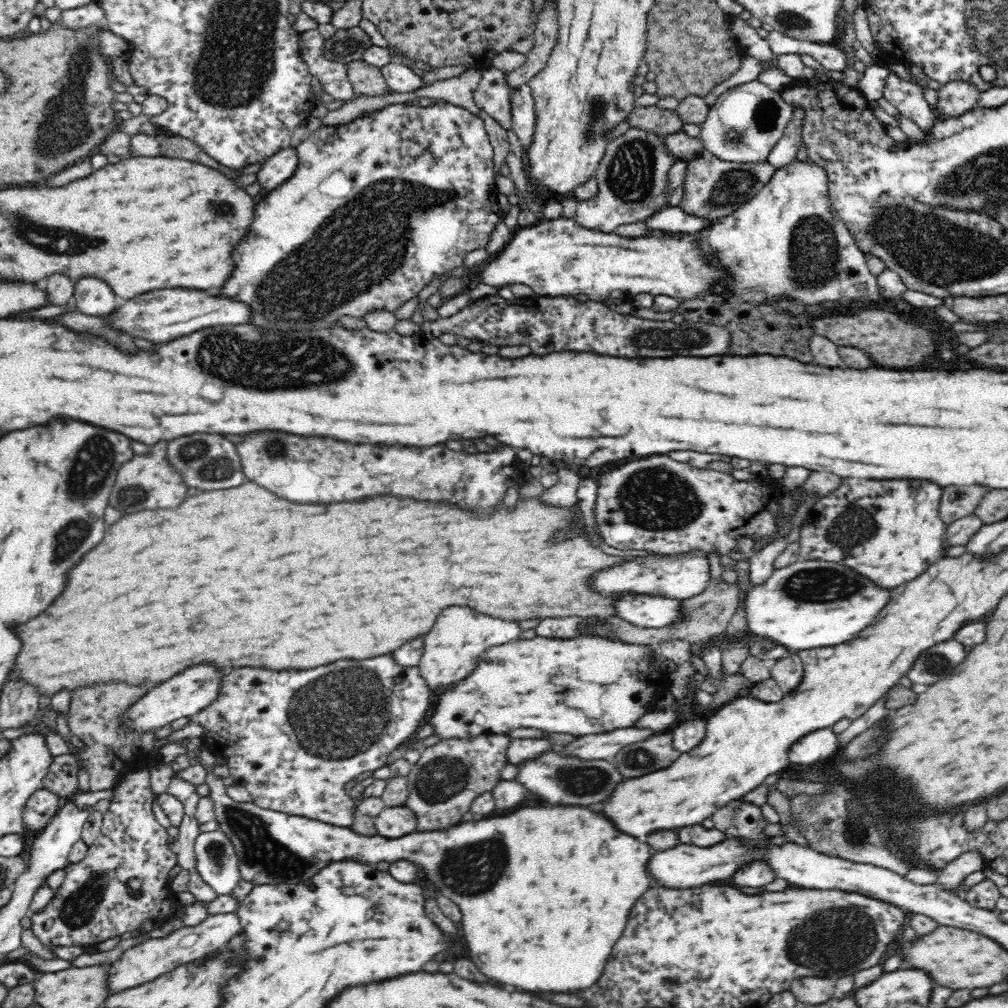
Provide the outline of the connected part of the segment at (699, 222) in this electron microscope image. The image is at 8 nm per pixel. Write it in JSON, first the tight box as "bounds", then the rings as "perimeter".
{"bounds":[644,206,712,235],"perimeter":[[[668,206],[648,216],[644,223],[652,230],[692,235],[708,227],[712,222],[696,217],[696,215],[689,215],[678,206]]]}

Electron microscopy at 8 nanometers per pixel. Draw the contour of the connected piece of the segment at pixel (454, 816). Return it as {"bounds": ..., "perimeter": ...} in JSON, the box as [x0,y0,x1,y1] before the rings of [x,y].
{"bounds":[405,734,511,831],"perimeter":[[[488,734],[471,739],[446,739],[420,750],[421,756],[407,775],[409,796],[405,802],[417,816],[416,831],[442,830],[460,823],[460,818],[471,808],[477,796],[491,792],[501,781],[500,772],[508,764],[507,748],[511,737],[509,735]]]}

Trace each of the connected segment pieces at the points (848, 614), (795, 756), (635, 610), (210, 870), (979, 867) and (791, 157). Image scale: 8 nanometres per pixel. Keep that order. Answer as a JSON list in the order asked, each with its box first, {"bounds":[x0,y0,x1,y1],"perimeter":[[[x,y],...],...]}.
[{"bounds":[743,560,890,651],"perimeter":[[[798,560],[793,564],[774,569],[774,573],[763,584],[752,586],[743,600],[747,627],[756,636],[772,639],[777,644],[792,650],[804,651],[808,648],[832,647],[852,641],[854,636],[874,622],[880,610],[886,606],[890,591],[875,588],[870,581],[852,569],[825,560]]]},{"bounds":[789,728,838,765],"perimeter":[[[831,728],[815,730],[789,748],[789,760],[797,765],[814,765],[832,758],[837,752],[838,743],[838,737]]]},{"bounds":[616,596,680,628],"perimeter":[[[622,596],[616,602],[616,616],[640,628],[662,628],[676,622],[680,612],[678,599],[660,596]]]},{"bounds":[195,829,240,895],"perimeter":[[[220,829],[201,832],[195,842],[196,870],[219,895],[229,895],[240,882],[232,841]]]},{"bounds":[937,849,986,891],"perimeter":[[[977,849],[968,850],[957,856],[952,862],[948,862],[942,868],[937,883],[946,891],[952,888],[960,888],[962,880],[973,872],[982,871],[986,866],[982,853]]]},{"bounds":[767,110,804,172],"perimeter":[[[803,110],[792,111],[792,118],[787,122],[784,134],[778,139],[768,155],[767,161],[776,172],[790,166],[790,164],[794,164],[796,152],[800,150],[802,145],[800,134],[802,118],[804,118]]]}]

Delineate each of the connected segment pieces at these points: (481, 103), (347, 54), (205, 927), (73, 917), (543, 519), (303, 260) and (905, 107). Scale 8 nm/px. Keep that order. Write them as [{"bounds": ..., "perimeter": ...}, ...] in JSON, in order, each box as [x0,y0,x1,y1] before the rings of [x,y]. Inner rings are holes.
[{"bounds":[474,67,512,131],"perimeter":[[[493,67],[484,71],[474,90],[474,101],[482,111],[508,131],[512,129],[512,88],[507,76],[508,74]]]},{"bounds":[324,27,372,65],"perimeter":[[[361,27],[338,29],[334,36],[324,42],[324,58],[332,64],[346,65],[359,60],[372,46],[370,36]]]},{"bounds":[106,912,242,996],"perimeter":[[[237,912],[221,915],[208,915],[194,927],[180,927],[163,938],[151,938],[125,950],[120,958],[108,965],[106,970],[106,989],[109,996],[124,992],[129,988],[156,980],[162,974],[173,971],[180,965],[201,961],[205,955],[222,948],[233,936],[242,930]]]},{"bounds":[29,770,179,948],"perimeter":[[[132,770],[117,786],[116,795],[111,800],[109,810],[103,814],[100,836],[88,849],[88,854],[77,863],[69,863],[65,870],[65,879],[57,888],[56,896],[46,904],[46,908],[29,913],[31,930],[37,938],[50,948],[57,946],[80,946],[91,948],[108,938],[121,936],[125,932],[136,931],[145,920],[164,923],[174,915],[179,905],[173,892],[167,886],[168,873],[178,865],[176,853],[168,846],[168,833],[152,813],[152,800],[155,794],[151,790],[149,770]],[[131,878],[140,880],[138,891],[129,887]]]},{"bounds":[10,482,624,696],"perimeter":[[[246,482],[228,490],[202,492],[180,504],[176,510],[146,510],[138,514],[124,516],[116,524],[108,526],[104,540],[90,550],[70,572],[64,592],[52,602],[52,606],[40,616],[20,624],[16,628],[18,638],[24,648],[16,658],[16,670],[10,674],[26,684],[38,688],[42,696],[54,696],[60,690],[76,690],[88,684],[102,682],[126,682],[126,684],[152,683],[153,686],[166,682],[176,672],[182,672],[194,664],[214,664],[216,668],[270,668],[270,670],[304,670],[318,668],[342,658],[364,660],[368,656],[382,656],[394,652],[404,642],[416,638],[418,634],[430,632],[438,614],[448,606],[470,606],[488,616],[504,620],[530,620],[530,618],[564,618],[564,616],[614,616],[616,598],[602,598],[590,592],[588,580],[594,572],[608,568],[612,564],[624,562],[624,558],[602,554],[594,548],[590,538],[578,536],[562,544],[552,546],[548,540],[558,528],[566,528],[572,518],[570,508],[552,508],[542,504],[538,498],[518,502],[514,512],[498,508],[492,516],[474,516],[460,512],[458,508],[436,504],[436,502],[414,502],[400,500],[394,496],[372,498],[366,502],[350,504],[292,504],[280,496],[264,490],[254,482]]]},{"bounds":[218,102,504,332],"perimeter":[[[411,102],[390,104],[380,110],[366,112],[348,124],[322,125],[314,130],[297,148],[298,164],[291,178],[280,186],[268,191],[262,202],[256,206],[252,228],[238,242],[232,252],[234,270],[224,282],[218,296],[244,302],[252,310],[250,322],[264,332],[298,332],[298,330],[320,330],[339,324],[341,316],[364,319],[372,312],[392,312],[399,310],[405,302],[417,298],[419,292],[428,288],[440,277],[446,277],[450,270],[464,267],[464,258],[476,248],[484,248],[498,220],[504,218],[498,203],[498,189],[493,172],[493,146],[489,141],[484,121],[470,111],[449,103],[434,106],[417,106]]]},{"bounds":[884,71,938,134],"perimeter":[[[891,71],[885,80],[884,97],[926,134],[931,133],[938,113],[926,102],[921,86],[917,82],[903,79]]]}]

